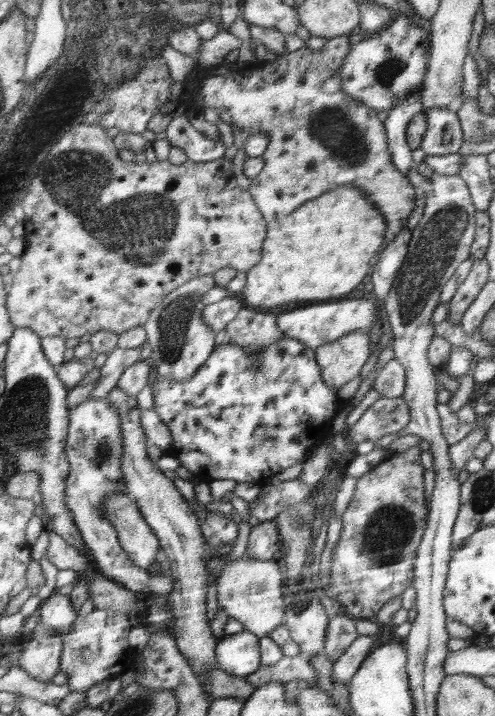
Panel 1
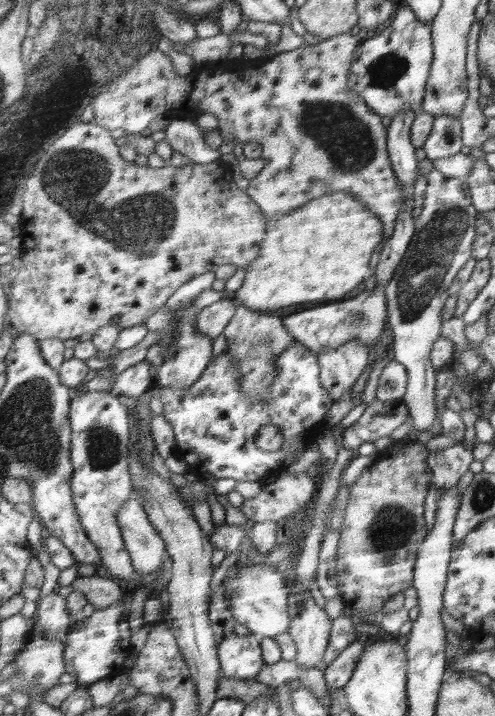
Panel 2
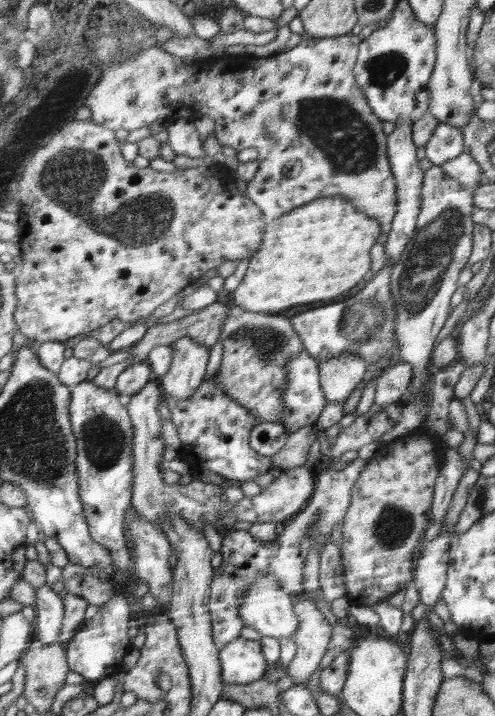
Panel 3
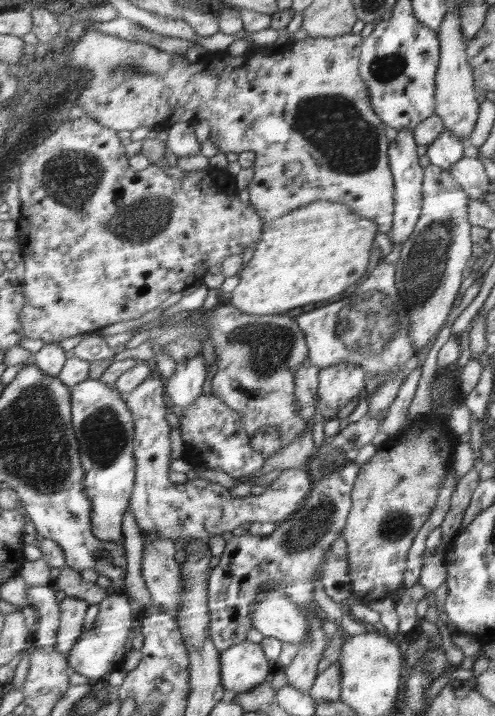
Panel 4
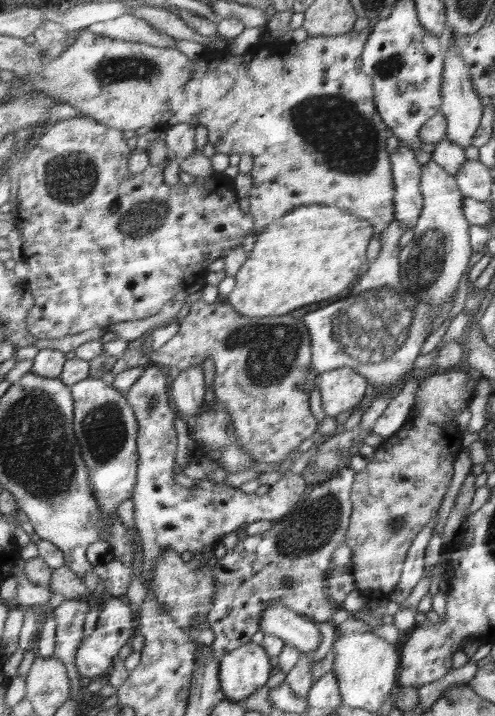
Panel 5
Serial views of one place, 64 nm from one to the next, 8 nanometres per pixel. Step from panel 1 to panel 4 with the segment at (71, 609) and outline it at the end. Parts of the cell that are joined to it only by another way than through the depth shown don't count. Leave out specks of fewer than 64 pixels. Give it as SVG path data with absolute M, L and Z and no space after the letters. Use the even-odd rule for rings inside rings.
M52 585L28 588L29 606L40 611L39 632L36 634L34 643L42 649L57 648L59 632L63 619L61 602L58 601L58 589Z

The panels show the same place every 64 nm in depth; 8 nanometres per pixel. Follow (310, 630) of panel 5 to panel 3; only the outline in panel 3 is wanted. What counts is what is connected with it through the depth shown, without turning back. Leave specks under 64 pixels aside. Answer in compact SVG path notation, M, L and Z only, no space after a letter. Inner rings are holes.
M276 576L260 578L243 596L240 617L260 636L288 637L298 628L292 596L279 586Z

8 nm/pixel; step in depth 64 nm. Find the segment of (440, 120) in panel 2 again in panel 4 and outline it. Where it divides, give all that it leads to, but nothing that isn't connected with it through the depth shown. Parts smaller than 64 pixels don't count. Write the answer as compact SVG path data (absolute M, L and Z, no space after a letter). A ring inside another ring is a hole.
M447 128L427 148L427 155L433 165L441 166L446 170L462 160L465 142L453 135Z

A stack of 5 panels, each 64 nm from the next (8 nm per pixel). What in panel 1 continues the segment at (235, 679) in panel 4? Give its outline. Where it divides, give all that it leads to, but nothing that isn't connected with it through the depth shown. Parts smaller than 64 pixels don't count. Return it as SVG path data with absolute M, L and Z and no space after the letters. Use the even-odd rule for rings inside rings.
M242 631L240 633L224 636L218 640L215 650L218 665L228 674L247 677L260 668L259 637L253 632Z

